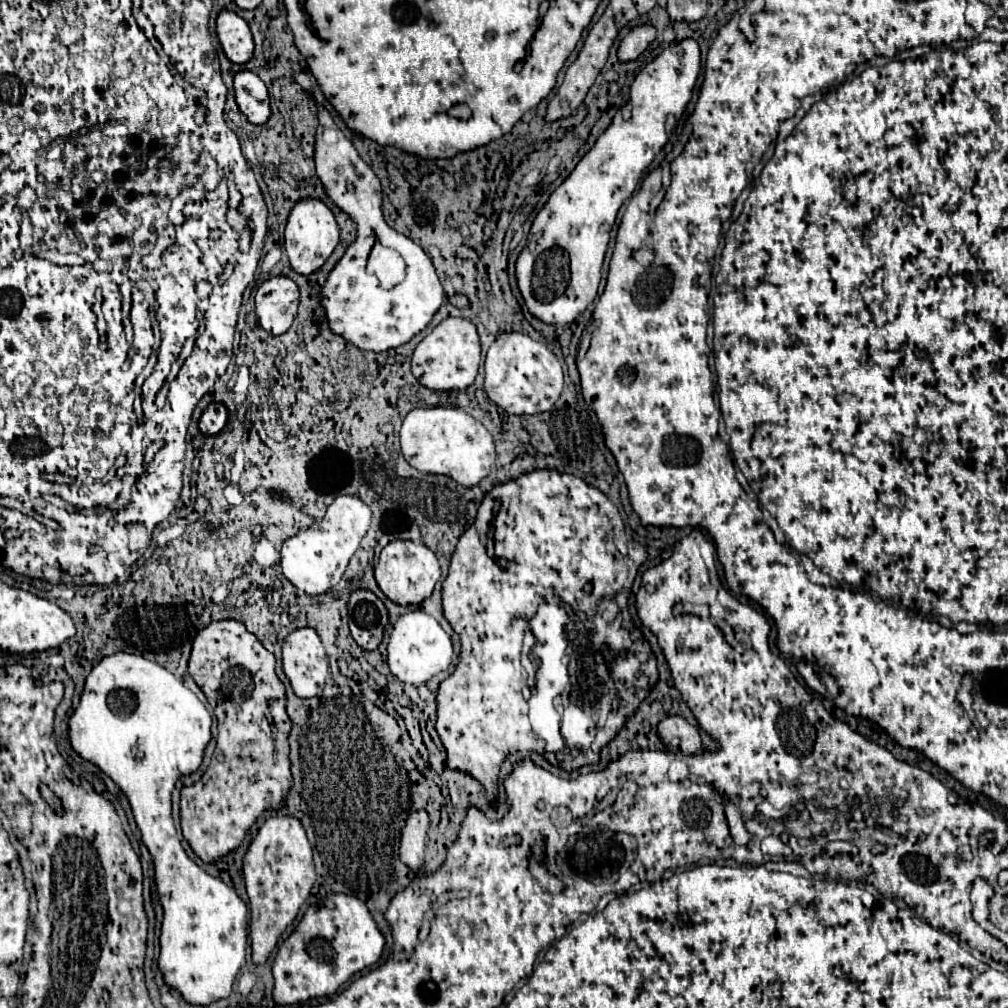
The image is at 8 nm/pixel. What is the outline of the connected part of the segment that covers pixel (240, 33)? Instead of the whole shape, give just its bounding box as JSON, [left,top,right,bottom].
[216,11,254,65]

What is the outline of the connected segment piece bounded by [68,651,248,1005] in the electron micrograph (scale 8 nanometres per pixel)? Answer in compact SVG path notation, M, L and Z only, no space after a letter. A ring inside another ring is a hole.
M114 653L104 657L86 677L86 685L80 697L80 705L68 721L72 749L86 761L98 765L128 797L136 825L142 833L142 843L148 847L154 873L156 891L164 909L162 935L160 935L160 957L158 967L164 981L178 989L182 997L192 1005L210 1005L222 997L230 995L234 977L246 962L246 941L248 941L248 907L238 897L234 887L226 885L222 879L208 875L200 869L184 851L176 837L172 821L170 795L176 781L182 775L198 771L204 759L204 751L212 739L212 717L200 699L170 671L154 661L148 661L139 653Z

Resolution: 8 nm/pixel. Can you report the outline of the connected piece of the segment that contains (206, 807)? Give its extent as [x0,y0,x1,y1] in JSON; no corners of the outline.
[180,619,292,863]

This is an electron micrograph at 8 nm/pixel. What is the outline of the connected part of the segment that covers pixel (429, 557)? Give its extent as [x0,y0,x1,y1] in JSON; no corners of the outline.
[376,539,440,605]

